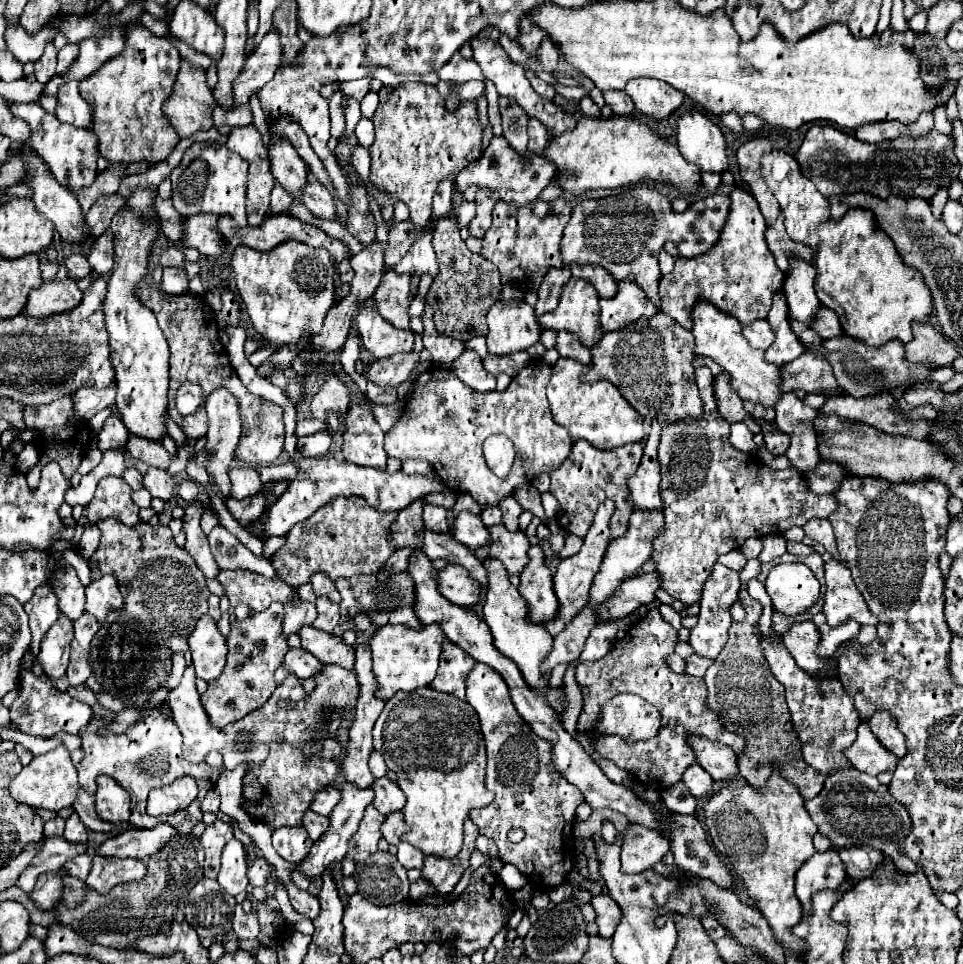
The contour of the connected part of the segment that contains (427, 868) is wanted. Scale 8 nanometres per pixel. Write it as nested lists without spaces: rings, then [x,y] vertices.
[[[469,818],[465,824],[465,840],[459,856],[455,860],[439,860],[437,856],[427,856],[423,866],[423,878],[429,880],[437,892],[449,894],[453,886],[459,882],[463,872],[469,868],[469,856],[473,852],[475,838],[479,836],[479,828],[475,828],[473,820]]]

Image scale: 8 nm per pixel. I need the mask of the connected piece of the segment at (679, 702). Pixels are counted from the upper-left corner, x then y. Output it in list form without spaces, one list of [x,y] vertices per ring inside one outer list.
[[[651,608],[647,612],[647,616],[639,622],[639,624],[633,624],[625,638],[623,640],[617,640],[611,648],[611,652],[597,660],[597,662],[581,662],[577,666],[577,684],[583,686],[583,694],[585,694],[585,706],[583,706],[583,712],[579,716],[579,722],[577,722],[577,730],[583,730],[583,732],[591,732],[593,726],[599,722],[599,708],[607,702],[607,698],[611,698],[611,694],[619,694],[619,692],[631,692],[631,694],[639,694],[643,696],[647,702],[651,702],[663,718],[669,718],[665,720],[665,724],[661,726],[659,734],[653,738],[653,740],[645,740],[645,742],[627,742],[623,740],[621,736],[601,736],[595,740],[595,748],[597,752],[603,756],[603,758],[609,758],[613,760],[619,768],[627,770],[631,776],[635,776],[639,782],[647,784],[647,786],[655,786],[659,790],[663,788],[669,788],[671,784],[679,782],[683,772],[695,764],[695,750],[691,748],[689,744],[689,738],[691,736],[705,736],[707,740],[713,740],[713,742],[723,742],[727,746],[731,746],[737,754],[743,752],[745,748],[745,740],[743,736],[735,734],[735,732],[729,732],[723,722],[717,718],[715,712],[711,712],[707,706],[705,706],[705,698],[707,698],[707,688],[705,688],[705,682],[703,678],[693,678],[693,676],[687,676],[687,674],[675,674],[669,666],[667,666],[667,656],[673,652],[675,644],[679,642],[677,638],[677,630],[667,622],[663,620],[661,612],[657,608]]]

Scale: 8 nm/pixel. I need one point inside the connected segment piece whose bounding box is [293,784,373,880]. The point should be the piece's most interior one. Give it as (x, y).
(332, 846)

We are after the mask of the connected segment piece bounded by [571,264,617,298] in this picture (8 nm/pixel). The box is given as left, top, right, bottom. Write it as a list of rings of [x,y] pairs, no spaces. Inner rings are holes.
[[[571,264],[571,272],[575,278],[585,278],[595,286],[601,298],[611,298],[617,292],[617,282],[615,278],[601,266],[591,266],[591,264]]]

